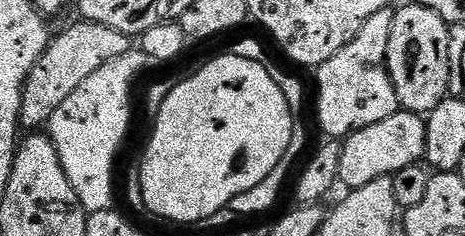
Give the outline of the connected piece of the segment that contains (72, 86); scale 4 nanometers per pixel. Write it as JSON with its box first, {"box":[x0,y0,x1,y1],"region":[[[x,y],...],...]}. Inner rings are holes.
{"box":[19,20,132,132],"region":[[[78,20],[75,26],[62,30],[53,35],[50,39],[50,47],[43,52],[40,60],[32,68],[32,72],[26,78],[22,89],[22,103],[20,104],[19,123],[27,126],[27,131],[34,132],[45,127],[50,117],[96,72],[96,68],[104,68],[108,60],[116,60],[124,56],[132,48],[131,35],[124,32],[116,32],[116,28],[108,28],[104,24]]]}

